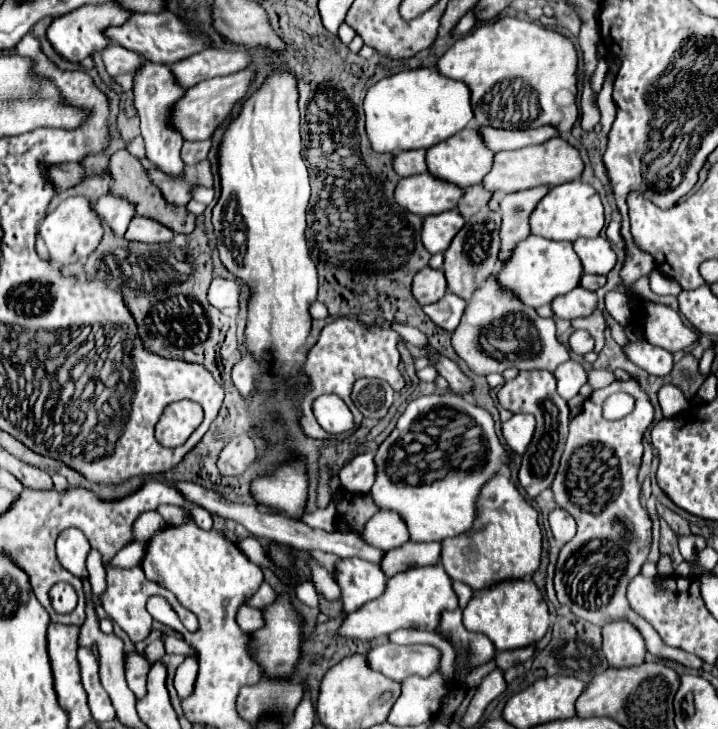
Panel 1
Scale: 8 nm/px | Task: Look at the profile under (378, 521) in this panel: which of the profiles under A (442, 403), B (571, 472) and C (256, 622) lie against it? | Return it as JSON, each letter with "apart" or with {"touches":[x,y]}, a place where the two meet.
{"A":{"touches":[401,519]},"B":"apart","C":"apart"}

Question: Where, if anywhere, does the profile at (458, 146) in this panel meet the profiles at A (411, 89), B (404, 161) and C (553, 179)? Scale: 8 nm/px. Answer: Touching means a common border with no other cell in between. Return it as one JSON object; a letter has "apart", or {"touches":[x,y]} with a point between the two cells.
{"A":{"touches":[448,137]},"B":{"touches":[425,161]},"C":{"touches":[489,170]}}

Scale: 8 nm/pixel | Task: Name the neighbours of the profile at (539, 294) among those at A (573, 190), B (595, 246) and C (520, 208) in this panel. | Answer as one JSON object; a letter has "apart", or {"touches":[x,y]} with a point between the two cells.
{"A":{"touches":[551,239]},"B":{"touches":[577,257]},"C":{"touches":[513,248]}}

